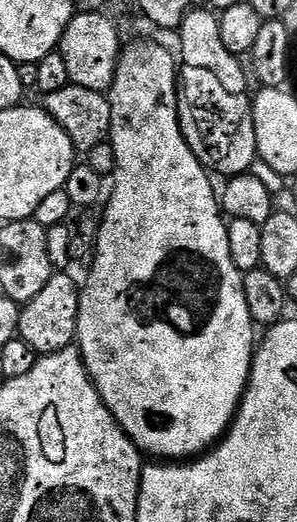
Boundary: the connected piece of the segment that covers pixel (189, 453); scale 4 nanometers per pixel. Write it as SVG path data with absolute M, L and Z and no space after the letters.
M136 40L132 43L129 41L119 56L108 99L112 106L112 126L108 143L114 148L116 166L112 177L112 191L104 208L98 246L92 253L94 265L91 266L90 277L87 278L86 284L84 280L84 287L80 292L76 344L82 353L82 361L86 363L90 381L106 403L106 409L114 415L114 421L127 432L139 452L166 462L186 462L209 452L226 435L238 415L238 406L242 403L246 383L250 380L250 368L254 365L256 325L250 317L245 298L245 288L242 285L244 273L238 269L236 262L232 262L232 250L228 248L227 221L224 219L219 193L216 190L214 193L214 184L210 181L211 173L198 161L182 133L182 119L178 117L180 84L175 53L173 56L164 45L154 40Z

